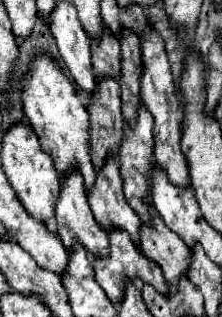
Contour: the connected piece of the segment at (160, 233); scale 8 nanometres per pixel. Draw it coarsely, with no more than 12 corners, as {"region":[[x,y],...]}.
{"region":[[149,203],[141,251],[171,289],[187,273],[189,247]]}

